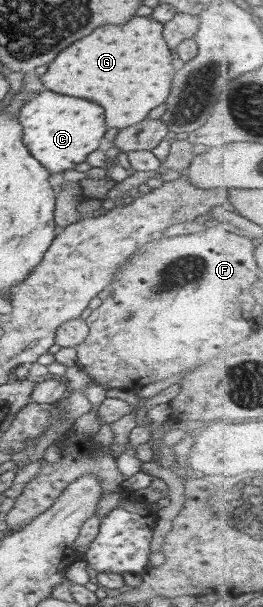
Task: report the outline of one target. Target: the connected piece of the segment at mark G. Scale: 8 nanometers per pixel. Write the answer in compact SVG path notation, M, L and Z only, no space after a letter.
M135 16L123 26L95 28L95 32L59 52L39 80L50 92L99 104L105 110L106 128L121 130L141 122L149 110L167 98L173 74L171 54L161 38L161 24Z

